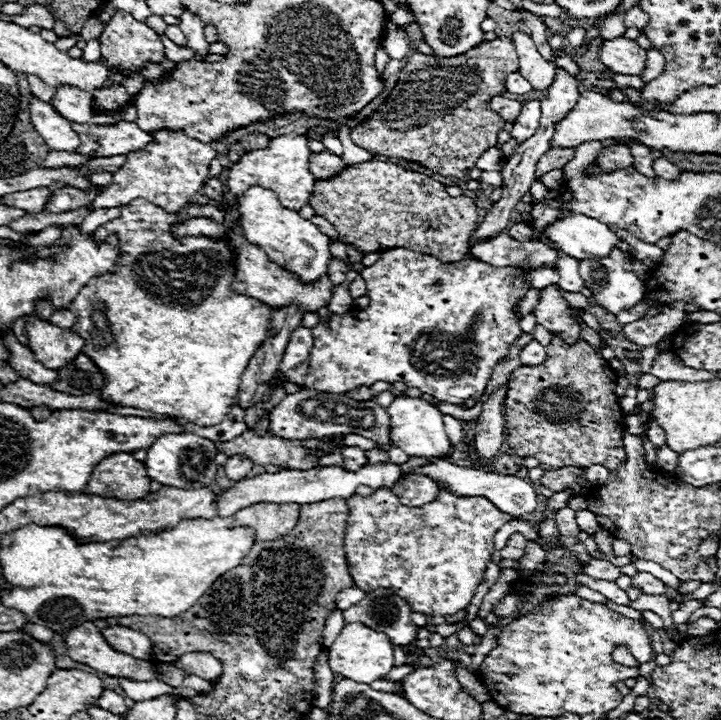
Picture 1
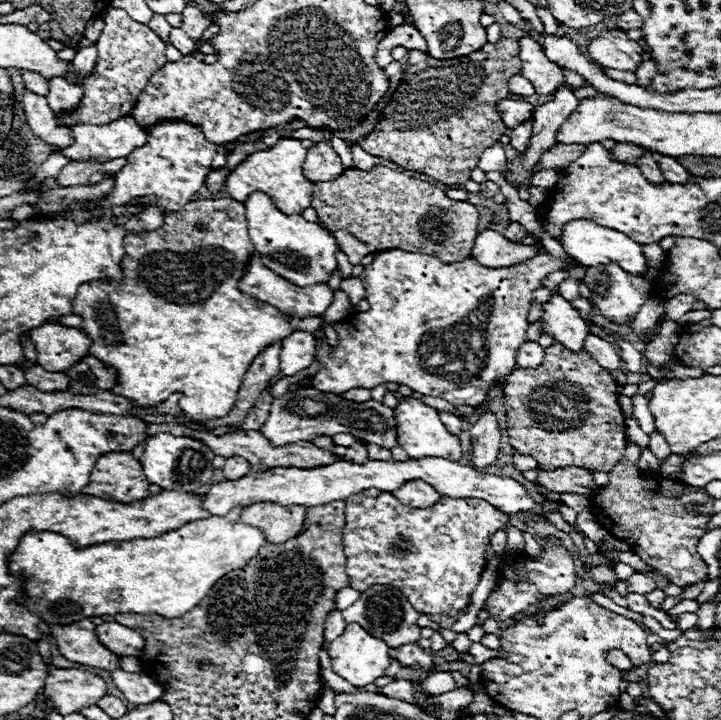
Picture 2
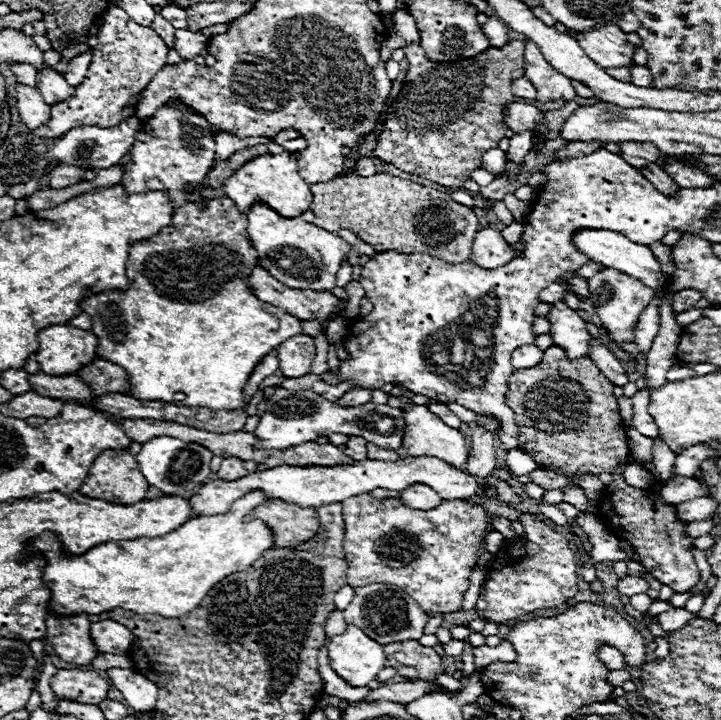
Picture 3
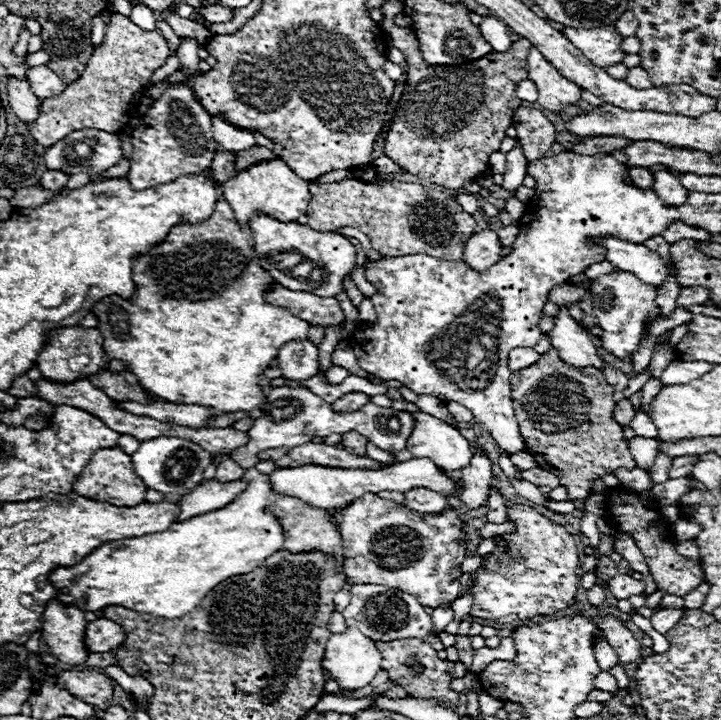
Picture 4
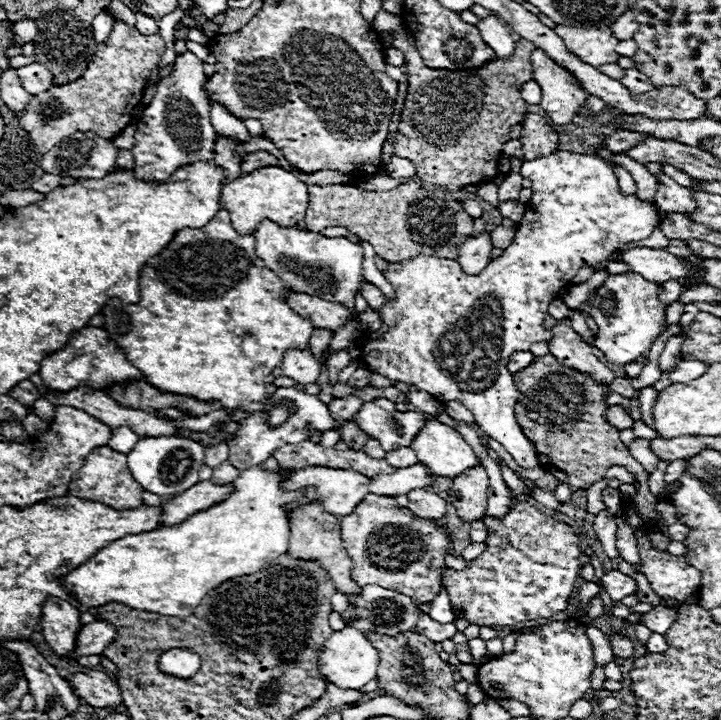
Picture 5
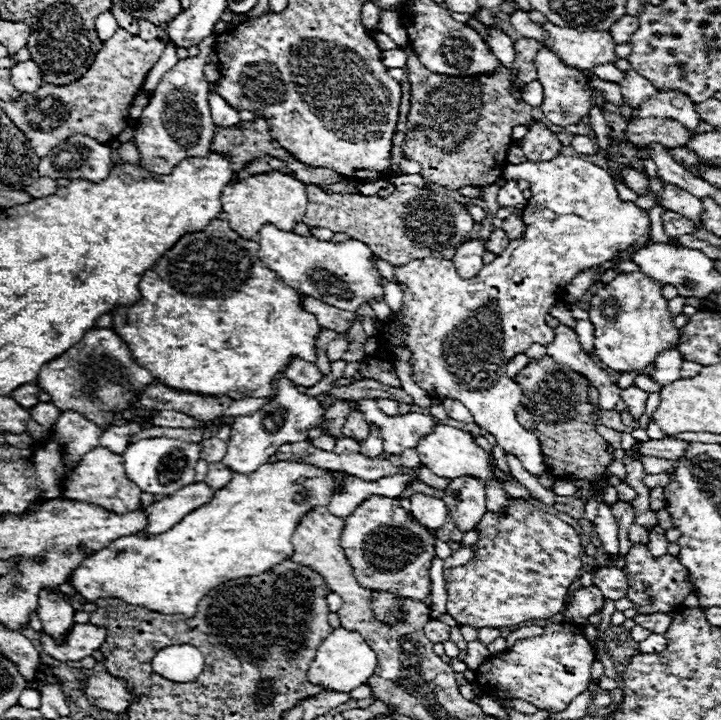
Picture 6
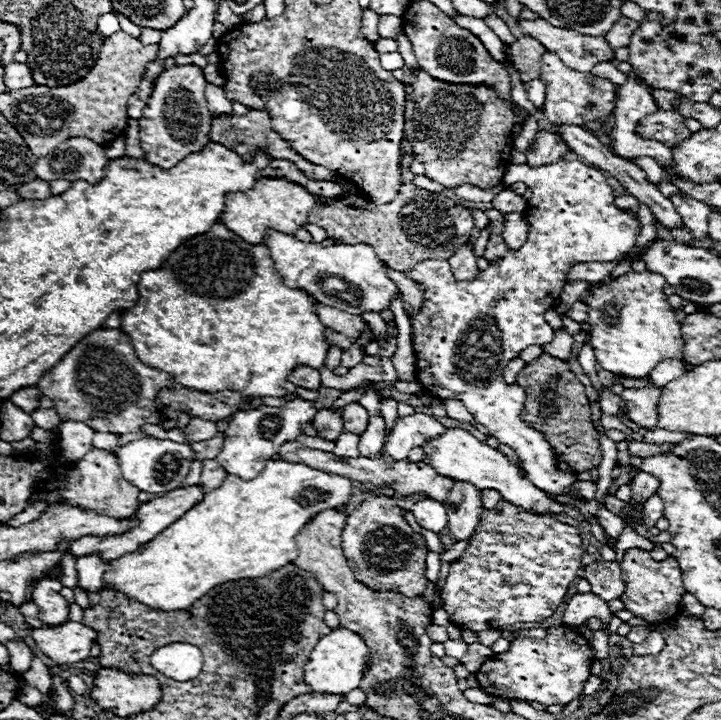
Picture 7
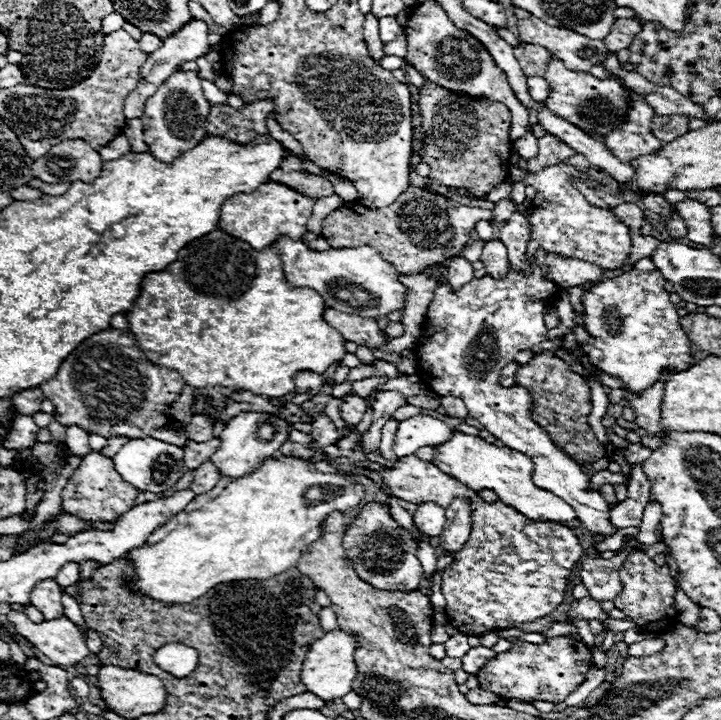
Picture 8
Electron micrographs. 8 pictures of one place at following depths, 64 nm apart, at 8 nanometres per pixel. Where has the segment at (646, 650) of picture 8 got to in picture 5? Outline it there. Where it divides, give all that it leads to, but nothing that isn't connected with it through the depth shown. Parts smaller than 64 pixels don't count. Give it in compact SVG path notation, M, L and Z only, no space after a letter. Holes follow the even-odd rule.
M652 632L652 636L648 638L648 642L644 646L646 646L648 652L664 652L668 648L668 642L666 642L666 638L662 634Z

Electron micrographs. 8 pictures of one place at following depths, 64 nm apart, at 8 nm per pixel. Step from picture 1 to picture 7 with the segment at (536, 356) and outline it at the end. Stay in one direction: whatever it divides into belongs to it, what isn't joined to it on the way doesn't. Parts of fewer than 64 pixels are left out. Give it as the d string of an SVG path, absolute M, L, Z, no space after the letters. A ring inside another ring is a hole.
M520 358L512 360L512 362L506 366L506 370L504 370L504 382L506 382L506 384L514 384L518 372L520 372L524 366L526 366L526 362L522 362Z

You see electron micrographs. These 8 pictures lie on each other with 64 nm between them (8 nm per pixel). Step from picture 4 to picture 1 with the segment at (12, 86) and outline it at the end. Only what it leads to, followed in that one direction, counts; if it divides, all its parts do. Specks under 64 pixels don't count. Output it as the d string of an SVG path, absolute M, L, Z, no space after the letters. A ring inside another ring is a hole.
M36 96L30 98L30 120L52 150L74 152L78 148L80 140L70 128L70 122L62 118L48 102L42 102Z

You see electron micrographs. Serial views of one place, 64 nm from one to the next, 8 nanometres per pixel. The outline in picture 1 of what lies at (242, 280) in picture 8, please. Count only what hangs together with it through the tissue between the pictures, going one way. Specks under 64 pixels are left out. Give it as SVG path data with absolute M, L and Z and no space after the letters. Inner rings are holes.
M144 200L126 204L122 216L94 232L96 240L102 240L108 232L118 234L122 252L116 260L116 272L92 278L80 288L68 310L76 316L72 330L86 340L84 354L92 356L106 378L106 384L100 390L102 398L120 406L182 416L198 426L212 426L228 414L250 358L266 338L274 336L274 332L270 330L272 308L256 298L240 296L232 290L236 264L226 238L212 240L208 236L172 236L172 226L178 224L178 220L196 216L210 218L228 232L240 230L240 212L232 202L226 202L224 208L216 204L194 204L182 208L178 214L168 214Z

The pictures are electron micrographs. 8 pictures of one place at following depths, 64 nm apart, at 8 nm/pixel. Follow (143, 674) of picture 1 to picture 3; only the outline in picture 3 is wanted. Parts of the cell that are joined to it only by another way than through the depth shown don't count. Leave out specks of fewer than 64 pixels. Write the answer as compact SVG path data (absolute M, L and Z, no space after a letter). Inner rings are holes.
M46 614L46 636L54 646L54 652L60 660L72 664L90 664L98 650L90 640L90 620L86 614L78 616L52 616Z

